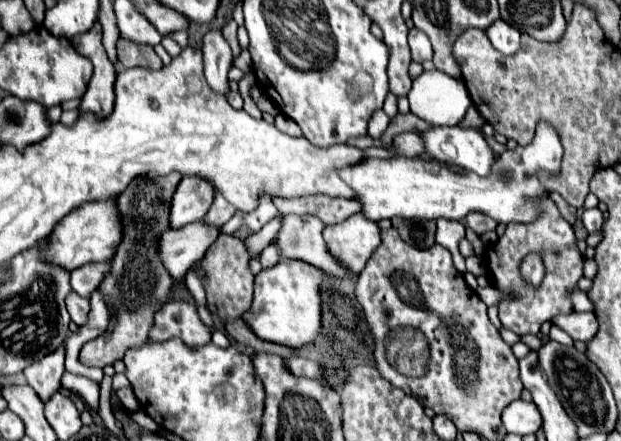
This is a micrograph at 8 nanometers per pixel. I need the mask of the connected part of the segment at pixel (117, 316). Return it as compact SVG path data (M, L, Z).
M170 173L164 177L136 177L128 185L128 189L118 195L118 207L122 211L124 223L124 239L112 259L110 275L106 275L102 287L98 289L106 297L106 303L114 311L114 317L104 335L88 341L82 347L78 355L80 363L102 369L106 365L114 365L118 359L124 359L124 353L128 349L144 345L154 321L154 313L168 301L174 281L164 265L158 261L156 245L160 233L170 229L170 201L180 179L180 173Z

